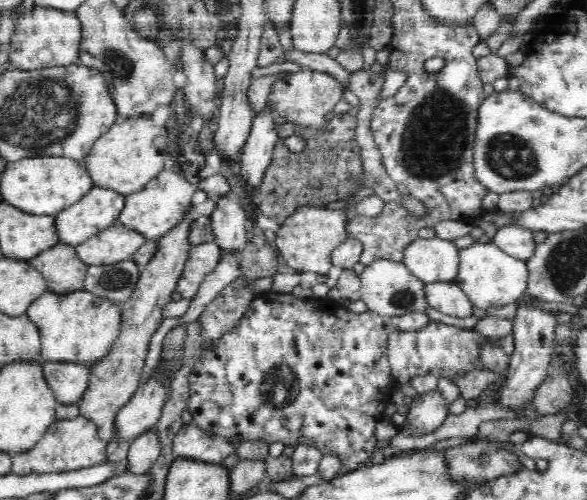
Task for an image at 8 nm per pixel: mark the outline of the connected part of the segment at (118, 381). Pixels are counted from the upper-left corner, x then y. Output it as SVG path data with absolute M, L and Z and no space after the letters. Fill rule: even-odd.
M193 207L187 212L180 224L176 225L166 236L160 237L156 256L141 270L138 282L131 297L121 307L122 324L118 338L111 346L111 352L96 364L91 365L88 388L84 392L79 406L79 414L91 419L98 427L102 440L110 440L114 436L118 412L134 396L140 386L140 370L144 368L148 342L161 322L165 319L163 308L172 301L172 292L177 287L185 268L185 260L192 248L188 241L188 232L197 214Z

